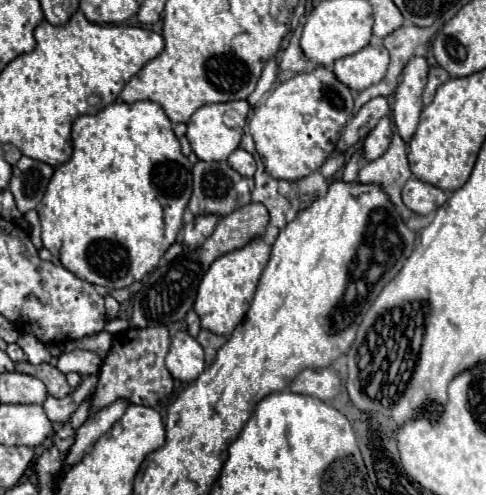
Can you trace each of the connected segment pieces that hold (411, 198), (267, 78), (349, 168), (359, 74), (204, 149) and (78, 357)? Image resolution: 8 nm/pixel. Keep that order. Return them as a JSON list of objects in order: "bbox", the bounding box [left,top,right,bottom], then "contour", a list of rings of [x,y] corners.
[{"bbox":[402,177,448,215],"contour":[[[412,177],[406,181],[406,185],[402,189],[402,199],[404,199],[406,207],[412,209],[414,213],[428,215],[428,213],[436,211],[440,205],[444,205],[448,201],[448,195],[434,185]]]},{"bbox":[246,59,278,105],"contour":[[[270,59],[270,61],[266,63],[266,67],[264,67],[264,71],[262,71],[262,77],[260,77],[260,81],[258,81],[258,85],[256,85],[256,91],[246,99],[250,105],[260,103],[262,97],[272,89],[274,79],[276,79],[276,65],[278,65],[276,59]]]},{"bbox":[342,147,362,181],"contour":[[[360,147],[360,149],[350,157],[350,161],[346,163],[344,175],[342,175],[344,181],[354,181],[354,179],[358,177],[358,169],[360,169],[360,167],[358,167],[358,159],[360,159],[360,157],[362,157],[362,147]]]},{"bbox":[334,47,388,91],"contour":[[[364,47],[362,51],[342,57],[334,63],[334,75],[348,87],[364,91],[384,79],[388,69],[388,51],[384,47]]]},{"bbox":[188,101,250,161],"contour":[[[228,101],[228,103],[214,103],[214,105],[204,105],[200,107],[190,123],[188,123],[188,141],[192,145],[192,151],[202,159],[202,161],[224,161],[228,155],[240,145],[242,129],[246,125],[250,105],[246,101]]]},{"bbox":[56,349,102,375],"contour":[[[76,349],[76,351],[72,351],[72,353],[60,355],[56,367],[58,367],[62,373],[74,371],[74,373],[80,373],[80,375],[98,375],[98,371],[100,371],[100,361],[102,361],[102,359],[100,359],[98,353],[94,353],[94,351],[80,351],[80,349]]]}]

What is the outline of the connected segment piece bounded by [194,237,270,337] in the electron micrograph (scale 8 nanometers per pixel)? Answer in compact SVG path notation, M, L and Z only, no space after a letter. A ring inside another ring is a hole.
M256 237L246 247L230 251L230 253L218 257L210 265L210 269L206 271L206 275L202 277L202 281L198 285L198 293L196 293L196 301L194 301L194 311L200 317L202 329L212 331L216 335L224 335L224 337L232 335L234 327L240 325L240 321L244 319L244 315L252 303L258 279L268 263L268 257L270 257L270 247L260 237Z

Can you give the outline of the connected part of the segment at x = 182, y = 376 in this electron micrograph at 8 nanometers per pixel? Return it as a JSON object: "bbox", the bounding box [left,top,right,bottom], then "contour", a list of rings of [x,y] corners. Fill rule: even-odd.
{"bbox":[166,331,204,381],"contour":[[[178,331],[172,337],[170,351],[166,357],[166,369],[178,381],[194,381],[204,371],[204,351],[200,343],[188,335],[188,331]]]}

